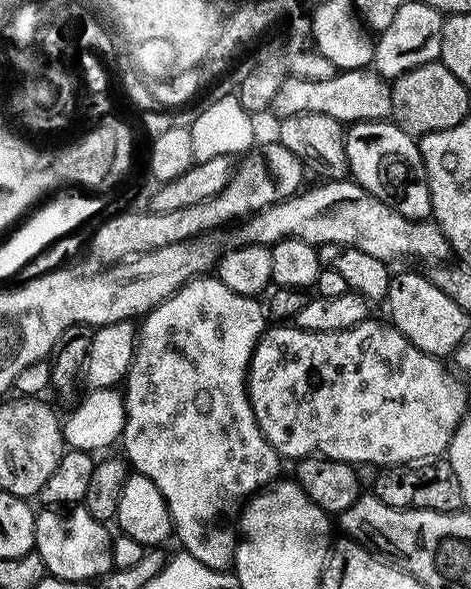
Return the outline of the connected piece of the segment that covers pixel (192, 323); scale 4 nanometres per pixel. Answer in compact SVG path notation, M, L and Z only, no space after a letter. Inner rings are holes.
M200 275L185 282L174 295L162 301L156 309L149 310L142 318L143 325L141 321L137 329L135 352L131 354L131 366L125 378L127 389L125 388L125 392L122 394L124 405L124 429L121 438L122 456L134 472L145 475L149 479L153 479L153 483L157 483L157 491L161 491L161 495L169 507L174 536L176 538L179 536L179 541L183 544L180 545L182 552L193 555L193 559L205 563L205 567L213 567L224 571L230 570L235 560L237 522L240 520L241 510L244 508L245 502L254 497L260 490L270 486L280 476L280 474L278 475L279 464L281 464L280 455L261 435L247 394L247 368L265 328L265 322L263 322L265 309L260 302L259 305L257 302L259 301L254 296L238 294L237 291L230 290L215 275Z

